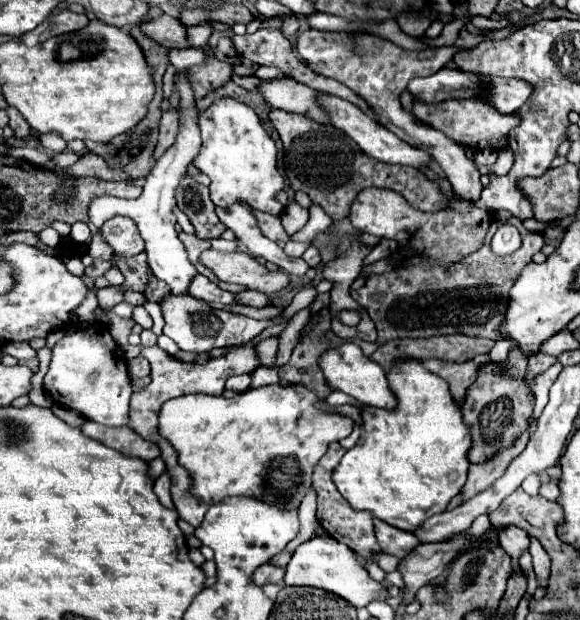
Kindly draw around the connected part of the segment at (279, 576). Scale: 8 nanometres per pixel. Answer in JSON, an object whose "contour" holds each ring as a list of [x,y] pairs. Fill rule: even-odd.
{"contour":[[[270,563],[260,565],[252,575],[252,581],[254,581],[254,585],[258,583],[258,587],[262,587],[266,583],[278,583],[280,585],[282,579],[284,579],[284,571],[280,571],[278,567],[272,567]]]}

